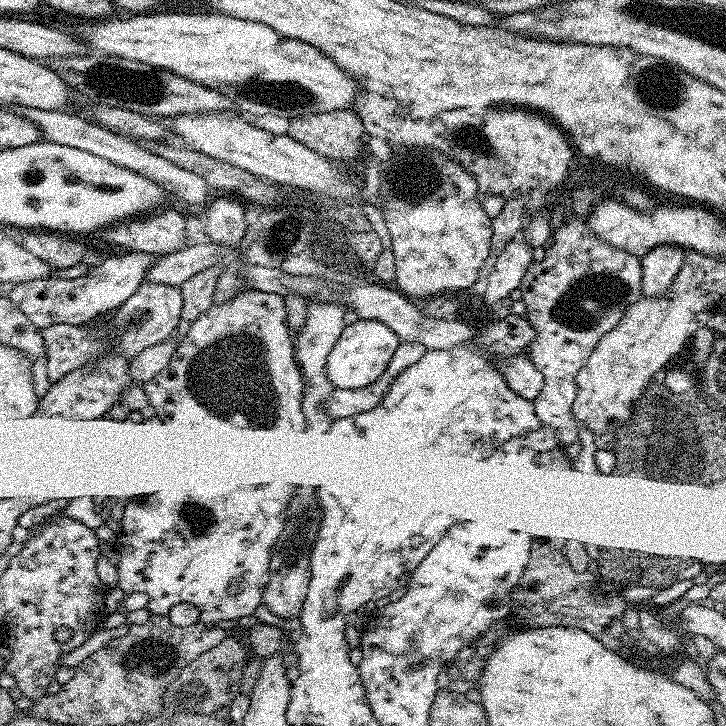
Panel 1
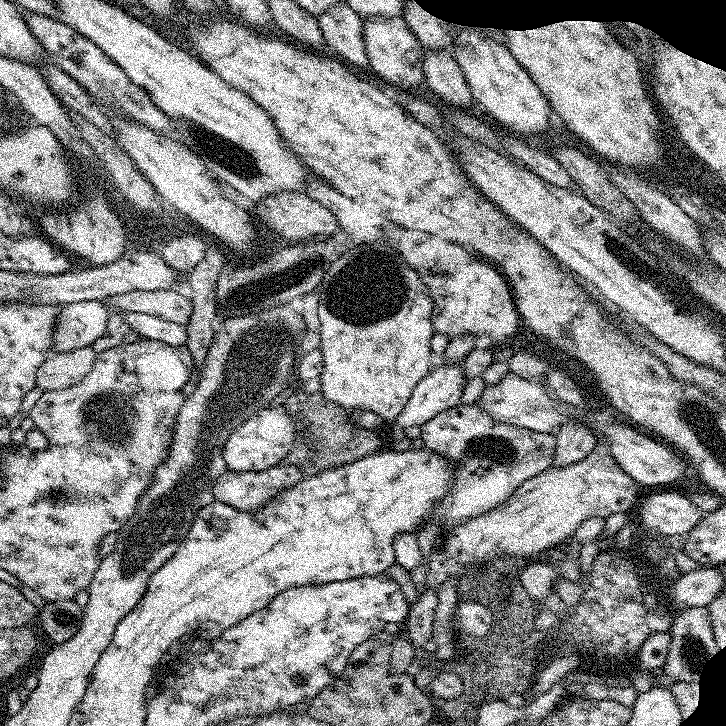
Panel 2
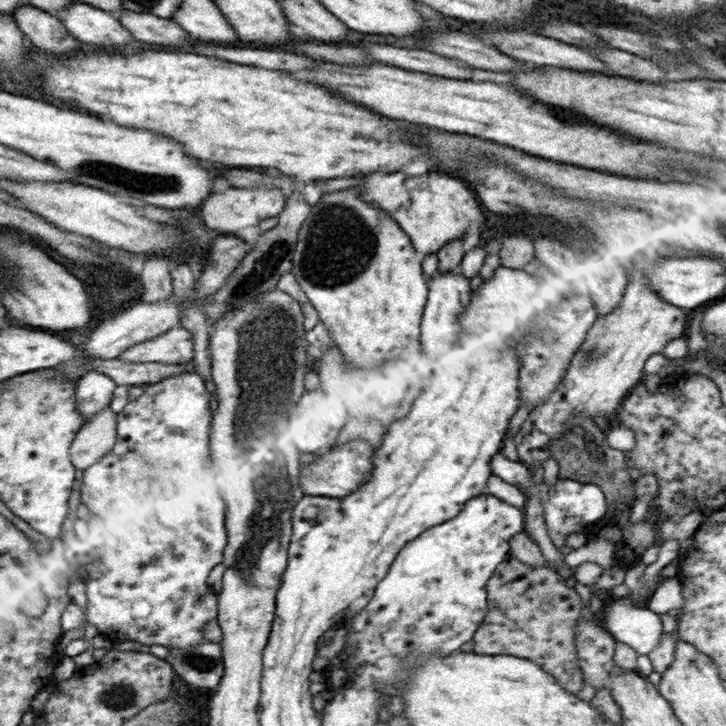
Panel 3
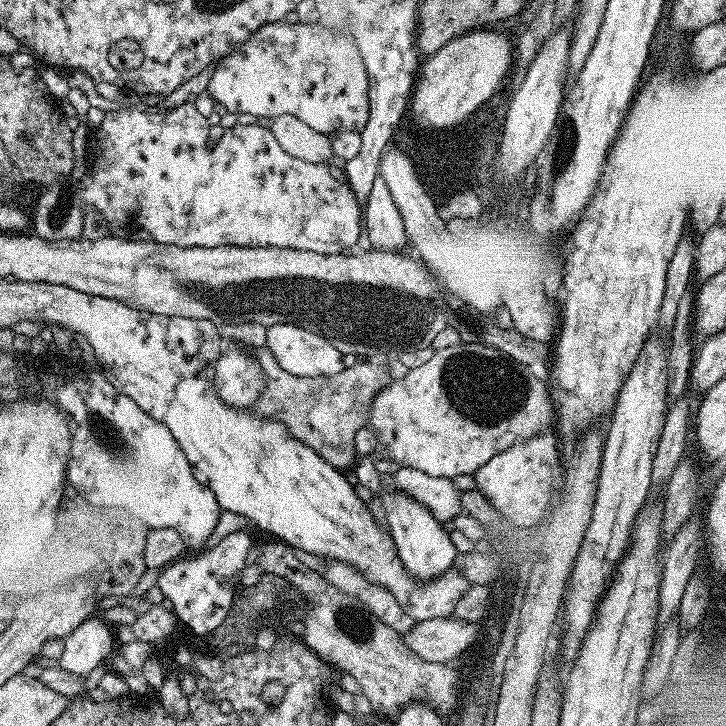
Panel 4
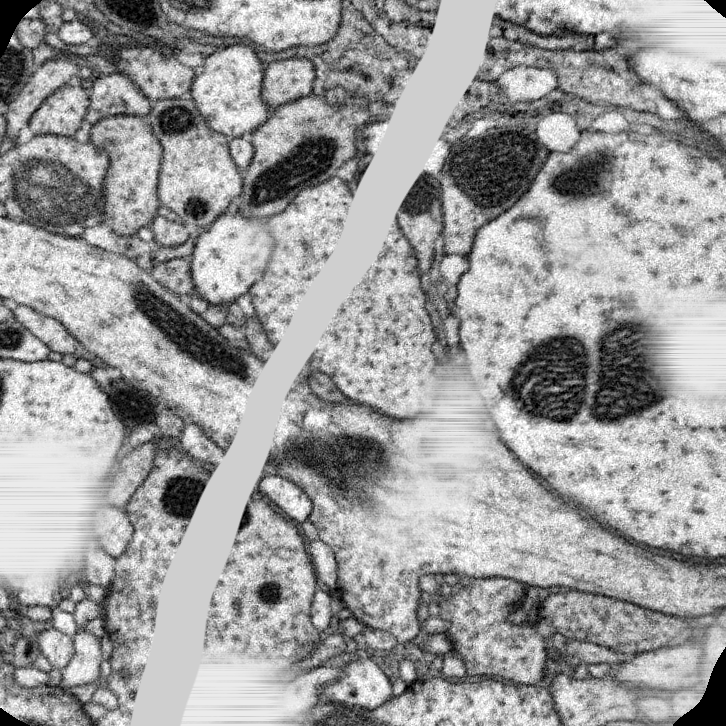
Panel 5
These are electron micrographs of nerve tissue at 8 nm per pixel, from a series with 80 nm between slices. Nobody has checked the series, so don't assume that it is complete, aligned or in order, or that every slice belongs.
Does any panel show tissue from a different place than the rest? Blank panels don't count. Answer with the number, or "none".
5

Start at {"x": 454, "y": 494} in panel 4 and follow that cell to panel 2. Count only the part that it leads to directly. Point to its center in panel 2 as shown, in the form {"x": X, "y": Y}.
{"x": 443, "y": 387}

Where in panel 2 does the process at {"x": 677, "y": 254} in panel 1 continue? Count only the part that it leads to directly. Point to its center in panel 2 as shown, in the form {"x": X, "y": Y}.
{"x": 576, "y": 441}

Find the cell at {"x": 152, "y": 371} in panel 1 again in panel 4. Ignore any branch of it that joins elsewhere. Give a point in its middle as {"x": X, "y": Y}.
{"x": 295, "y": 139}

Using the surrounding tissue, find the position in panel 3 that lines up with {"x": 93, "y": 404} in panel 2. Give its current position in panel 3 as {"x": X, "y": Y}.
{"x": 135, "y": 467}

